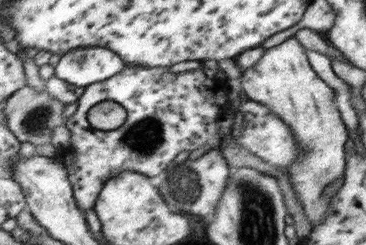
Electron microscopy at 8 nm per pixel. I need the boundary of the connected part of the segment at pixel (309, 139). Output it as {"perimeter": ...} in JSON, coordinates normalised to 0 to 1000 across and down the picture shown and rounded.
{"perimeter":[[[806,143],[732,196],[697,269],[667,282],[658,363],[683,408],[730,429],[803,531],[828,624],[795,682],[790,735],[858,931],[885,902],[904,812],[921,792],[880,800],[885,771],[943,714],[951,527],[918,441],[913,363],[863,306],[831,200]]]}

